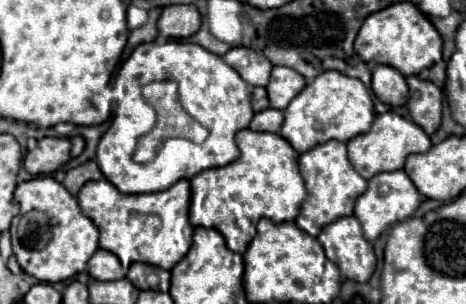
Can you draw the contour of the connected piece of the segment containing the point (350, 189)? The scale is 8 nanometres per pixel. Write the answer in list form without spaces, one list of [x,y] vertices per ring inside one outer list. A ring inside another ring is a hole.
[[[327,141],[299,155],[299,169],[307,187],[307,199],[301,205],[301,213],[295,219],[299,229],[317,237],[323,225],[333,223],[339,217],[353,213],[355,199],[367,189],[367,181],[353,169],[347,159],[347,147],[341,141]]]

